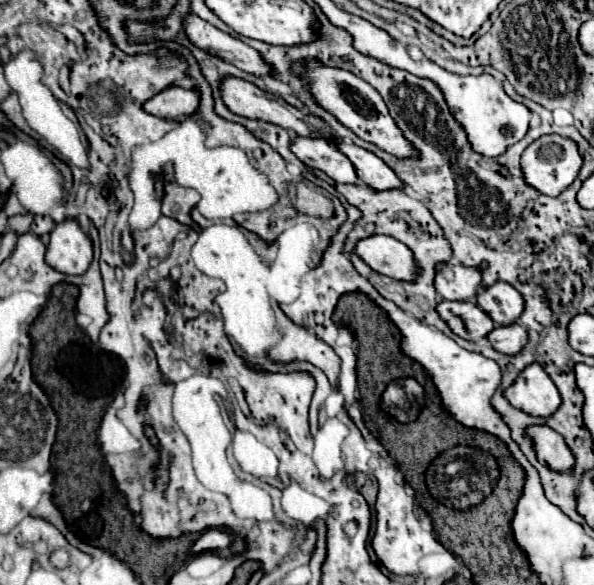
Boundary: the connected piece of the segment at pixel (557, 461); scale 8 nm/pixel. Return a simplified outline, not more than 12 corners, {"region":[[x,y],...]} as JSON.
{"region":[[534,424],[534,440],[540,464],[558,472],[572,470],[574,456],[552,428]]}

